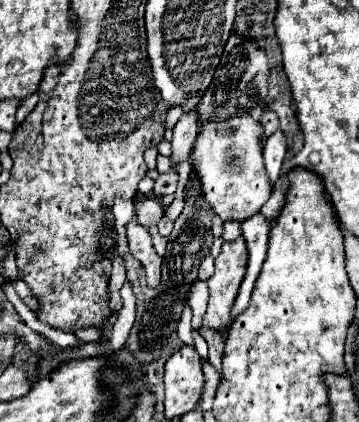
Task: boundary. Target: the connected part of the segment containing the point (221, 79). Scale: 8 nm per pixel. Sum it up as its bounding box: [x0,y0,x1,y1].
[198,34,268,124]

